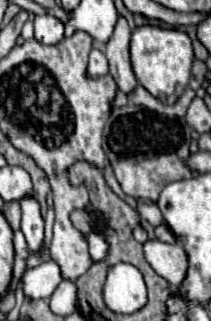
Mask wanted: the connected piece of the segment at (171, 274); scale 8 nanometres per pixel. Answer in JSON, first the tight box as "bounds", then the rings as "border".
{"bounds":[144,240,188,288],"border":[[[146,240],[144,242],[144,256],[148,264],[170,282],[172,288],[178,288],[178,284],[186,276],[188,268],[188,256],[180,244],[166,244],[160,240]]]}

